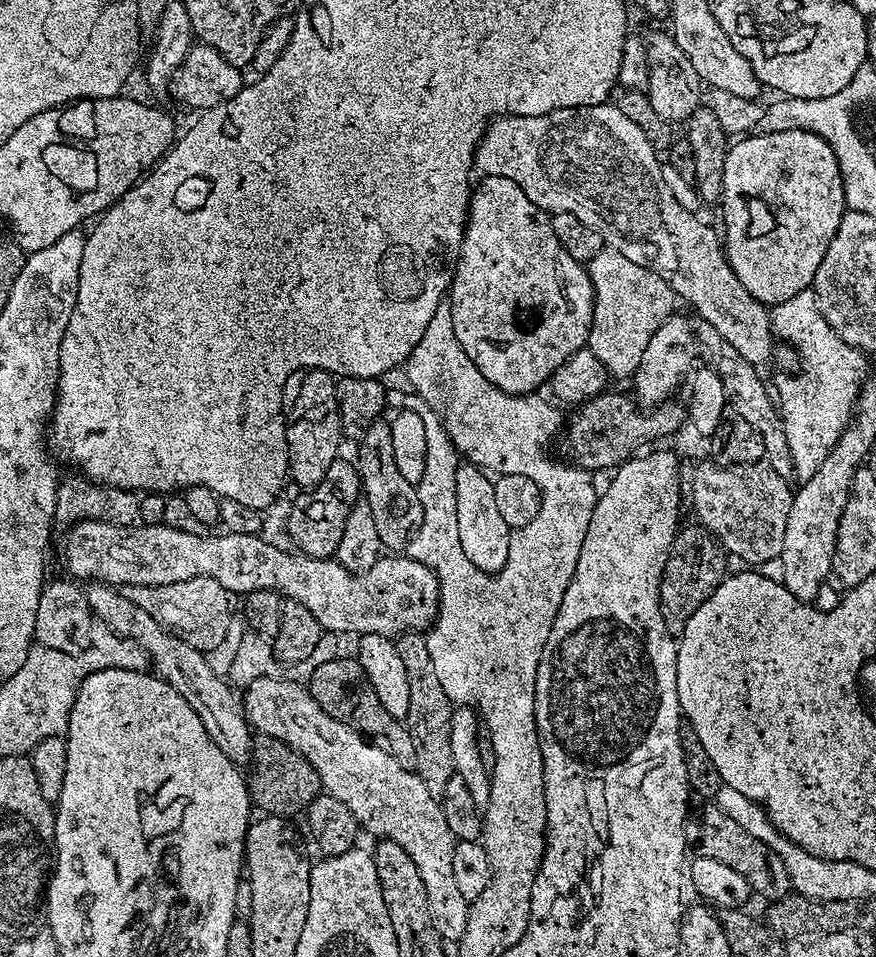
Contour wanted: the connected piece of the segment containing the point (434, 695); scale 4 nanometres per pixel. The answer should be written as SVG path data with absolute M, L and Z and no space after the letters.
M401 632L395 637L398 658L406 666L406 682L410 682L410 710L406 727L414 742L415 773L422 778L426 790L434 797L441 797L446 790L446 782L454 775L454 758L450 754L450 718L454 705L446 690L434 675L434 662L430 662L430 650L424 632Z

